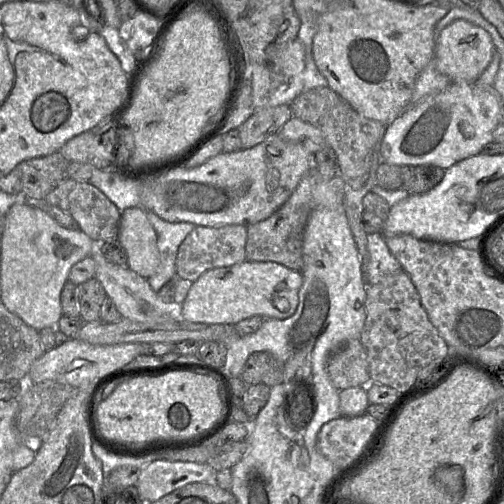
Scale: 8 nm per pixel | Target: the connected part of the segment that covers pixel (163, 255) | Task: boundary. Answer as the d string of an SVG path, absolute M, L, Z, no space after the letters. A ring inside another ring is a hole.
M145 209L145 215L157 235L157 247L160 254L159 270L147 281L151 288L159 291L176 277L176 254L180 244L196 227L188 222L169 222L154 212Z

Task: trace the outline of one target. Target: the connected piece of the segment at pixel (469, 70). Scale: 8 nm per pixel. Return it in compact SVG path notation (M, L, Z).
M456 20L441 32L435 49L437 70L451 82L475 82L489 65L494 44L490 34L483 28L465 20Z

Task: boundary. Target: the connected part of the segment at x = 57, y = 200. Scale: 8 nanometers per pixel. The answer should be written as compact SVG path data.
M66 178L46 195L45 201L47 205L57 206L71 215L76 221L78 229L96 243L105 243L105 241L118 239L121 212L95 186Z

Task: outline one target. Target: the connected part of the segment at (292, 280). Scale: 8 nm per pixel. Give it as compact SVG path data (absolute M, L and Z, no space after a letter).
M246 259L232 266L210 269L191 282L180 305L181 316L190 322L228 325L236 325L251 316L286 319L297 309L302 283L300 271L276 262Z

